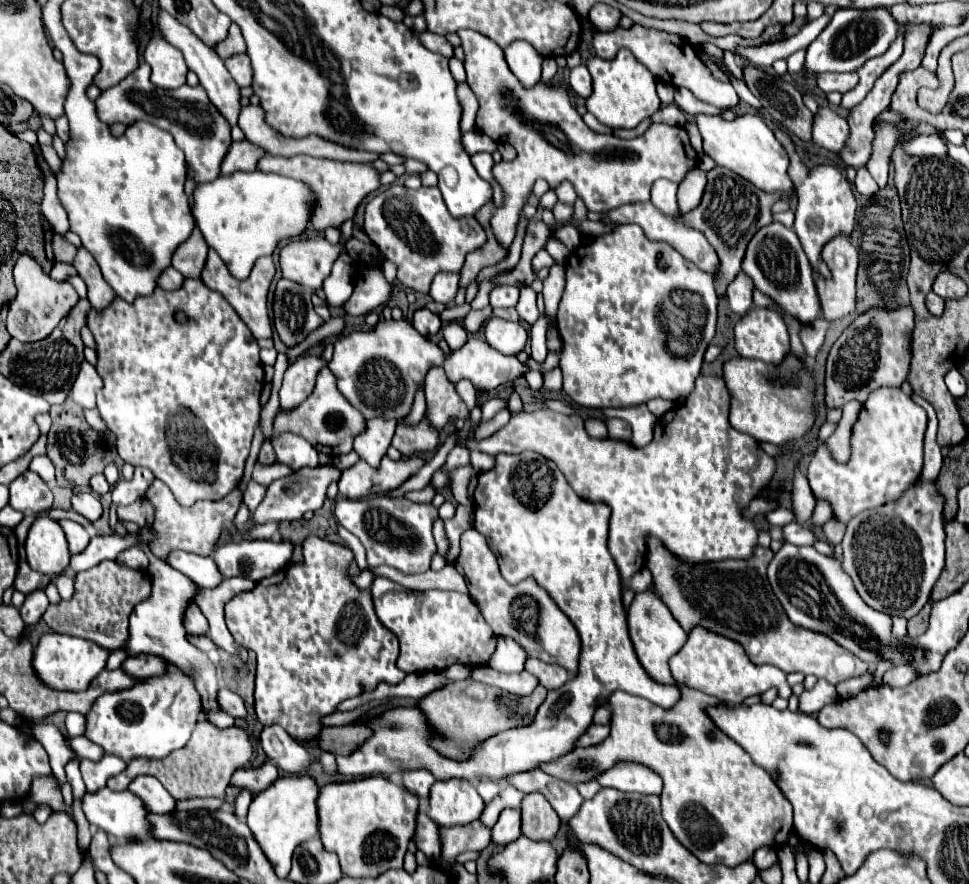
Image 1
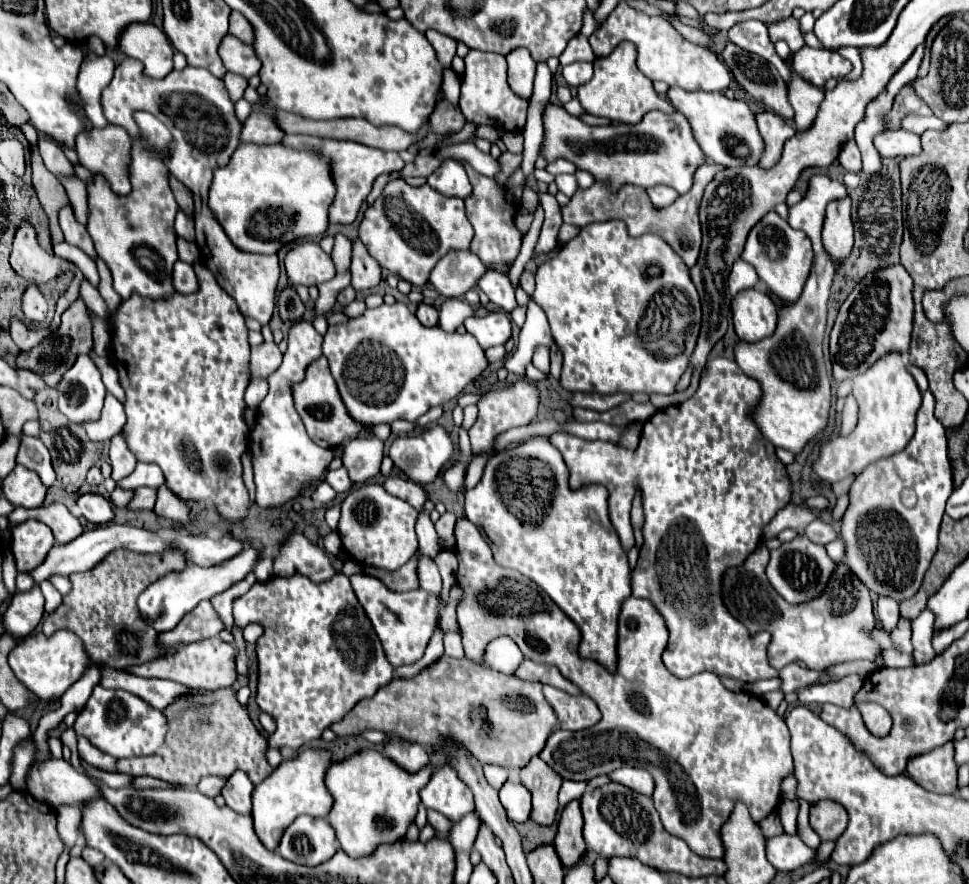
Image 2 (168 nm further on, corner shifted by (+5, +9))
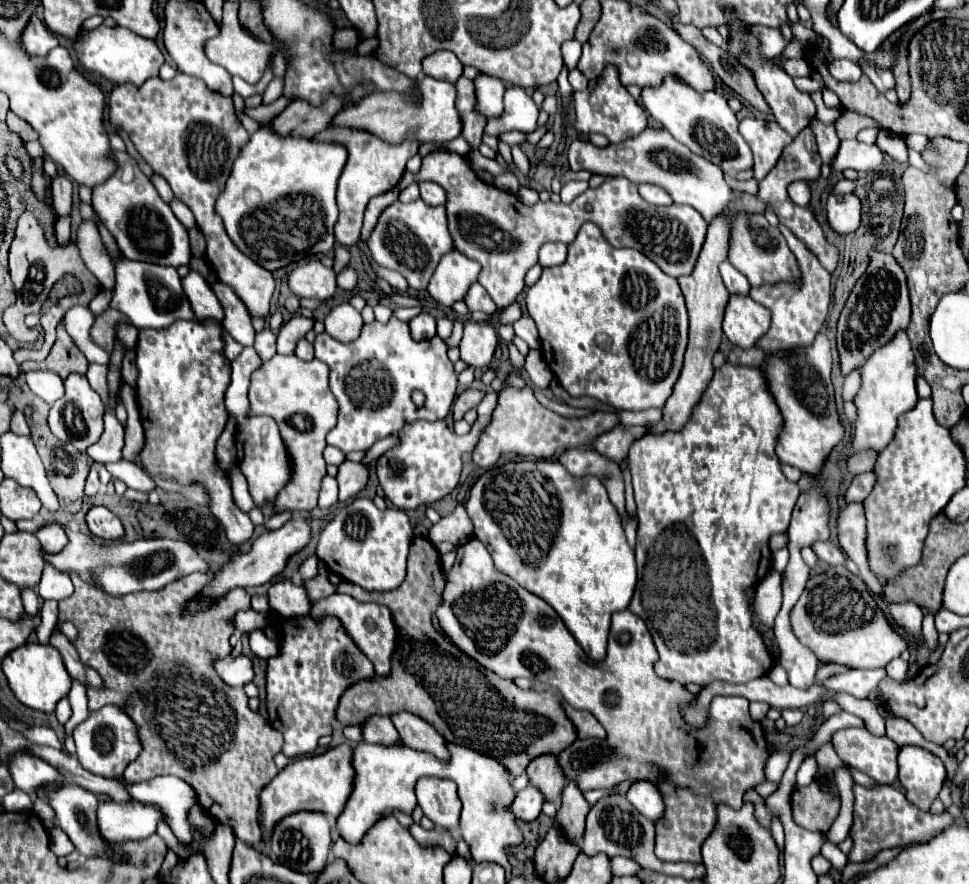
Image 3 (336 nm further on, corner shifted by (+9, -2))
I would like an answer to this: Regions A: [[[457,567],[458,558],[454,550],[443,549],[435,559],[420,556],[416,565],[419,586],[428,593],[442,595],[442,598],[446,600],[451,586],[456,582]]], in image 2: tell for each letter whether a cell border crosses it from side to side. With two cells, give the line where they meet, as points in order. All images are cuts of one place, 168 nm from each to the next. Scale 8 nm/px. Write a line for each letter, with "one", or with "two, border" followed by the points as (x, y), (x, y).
A: two, border (434, 559), (442, 582), (440, 593)

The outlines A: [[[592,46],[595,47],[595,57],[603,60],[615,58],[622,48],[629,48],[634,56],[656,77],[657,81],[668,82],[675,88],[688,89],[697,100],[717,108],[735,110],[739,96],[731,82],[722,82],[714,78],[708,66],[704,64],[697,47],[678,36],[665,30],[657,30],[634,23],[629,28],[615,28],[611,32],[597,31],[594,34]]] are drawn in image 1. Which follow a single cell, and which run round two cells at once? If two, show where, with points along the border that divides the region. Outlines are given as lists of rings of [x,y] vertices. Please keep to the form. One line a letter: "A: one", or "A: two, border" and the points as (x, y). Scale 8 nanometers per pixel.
A: one

